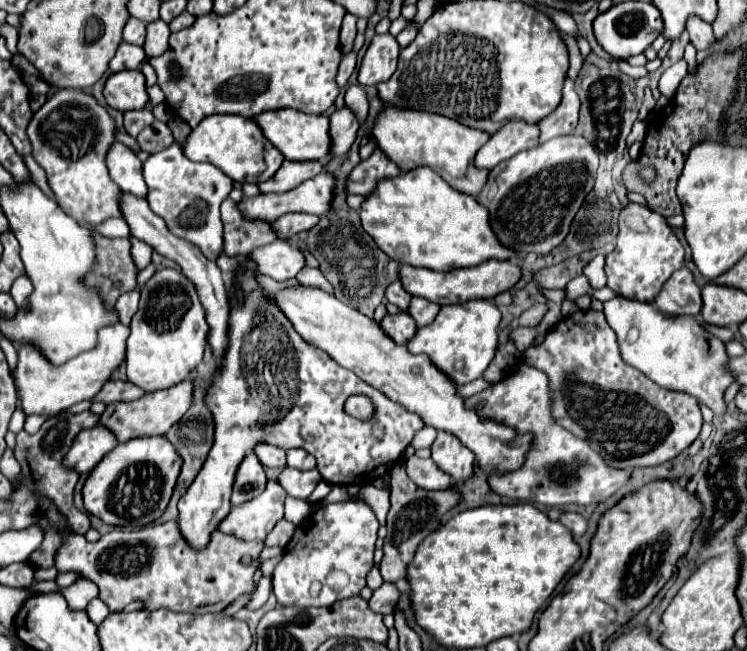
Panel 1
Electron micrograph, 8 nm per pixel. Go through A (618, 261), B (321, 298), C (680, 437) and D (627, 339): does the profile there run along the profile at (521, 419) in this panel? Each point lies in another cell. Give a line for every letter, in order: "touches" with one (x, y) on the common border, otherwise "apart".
A: apart
B: touches (505, 425)
C: touches (565, 427)
D: apart

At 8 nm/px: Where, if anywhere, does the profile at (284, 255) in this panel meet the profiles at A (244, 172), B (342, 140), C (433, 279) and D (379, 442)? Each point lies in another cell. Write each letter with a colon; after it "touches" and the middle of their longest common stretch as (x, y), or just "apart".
A: apart
B: apart
C: apart
D: touches (253, 263)

